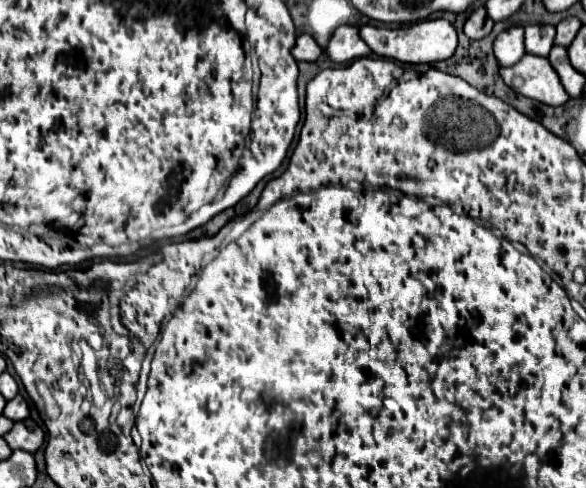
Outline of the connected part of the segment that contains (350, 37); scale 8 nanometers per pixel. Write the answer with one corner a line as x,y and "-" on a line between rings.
339,26
329,40
327,56
333,62
349,62
355,58
371,56
371,48
361,40
357,26

